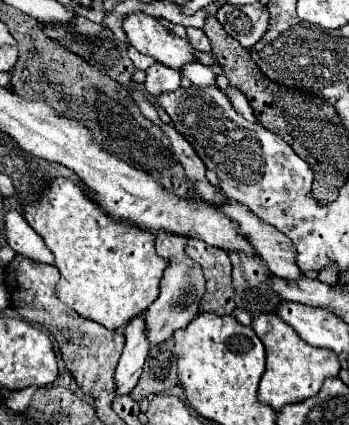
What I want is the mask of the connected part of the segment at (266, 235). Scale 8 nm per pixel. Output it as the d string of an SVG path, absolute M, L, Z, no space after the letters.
M231 202L229 206L221 206L221 210L239 222L241 232L249 242L253 242L257 254L265 260L267 268L279 278L299 278L301 270L297 270L297 262L293 262L293 246L289 246L289 238L285 238L279 230L265 226L257 216L249 212L249 208L239 202Z

